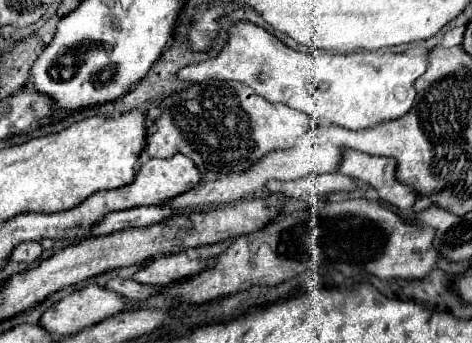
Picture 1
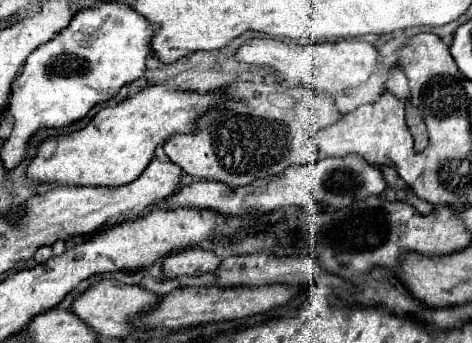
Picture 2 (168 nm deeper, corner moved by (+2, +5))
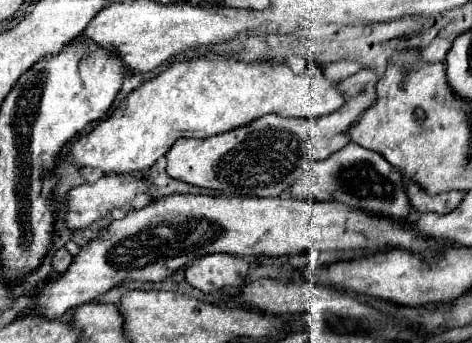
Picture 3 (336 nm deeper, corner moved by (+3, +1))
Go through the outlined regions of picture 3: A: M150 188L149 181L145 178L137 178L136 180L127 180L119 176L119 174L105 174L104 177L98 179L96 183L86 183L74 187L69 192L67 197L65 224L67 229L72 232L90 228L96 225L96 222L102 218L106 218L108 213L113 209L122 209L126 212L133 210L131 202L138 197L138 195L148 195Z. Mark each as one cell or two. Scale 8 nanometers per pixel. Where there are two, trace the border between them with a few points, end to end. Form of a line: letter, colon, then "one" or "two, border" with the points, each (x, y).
A: one

